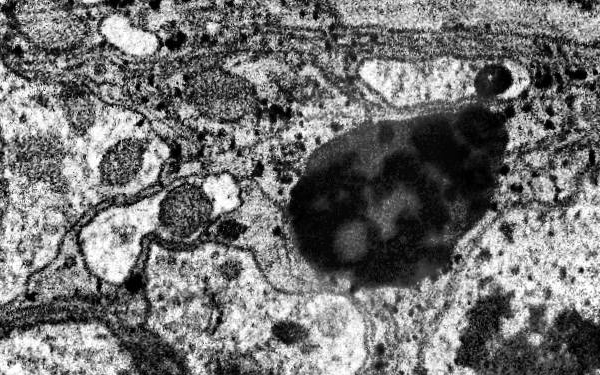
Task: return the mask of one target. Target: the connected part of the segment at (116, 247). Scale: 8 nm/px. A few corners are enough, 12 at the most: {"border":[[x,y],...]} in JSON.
{"border":[[189,176],[79,232],[87,270],[127,284],[149,234],[191,246],[241,206],[237,180]]}

